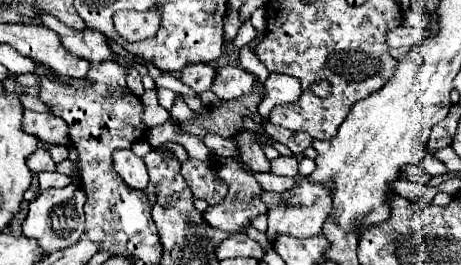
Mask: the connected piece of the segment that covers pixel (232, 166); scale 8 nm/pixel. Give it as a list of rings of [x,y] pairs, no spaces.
[[[226,158],[218,170],[218,176],[228,184],[228,194],[220,204],[210,206],[204,212],[204,218],[210,226],[228,232],[240,232],[250,224],[250,218],[268,212],[258,196],[262,190],[260,184],[248,172],[244,172],[240,164]]]

